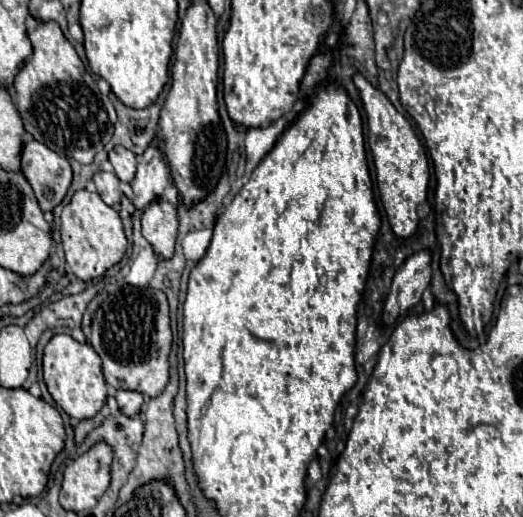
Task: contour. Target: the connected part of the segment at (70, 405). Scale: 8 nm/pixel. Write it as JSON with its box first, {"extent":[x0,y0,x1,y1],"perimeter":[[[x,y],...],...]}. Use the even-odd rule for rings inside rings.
{"extent":[44,335,108,419],"perimeter":[[[54,335],[44,349],[44,383],[52,399],[74,419],[92,419],[106,403],[108,391],[102,377],[102,361],[88,343],[78,343],[70,335]]]}

